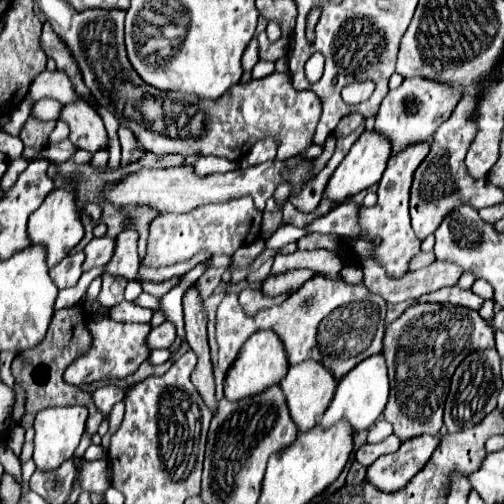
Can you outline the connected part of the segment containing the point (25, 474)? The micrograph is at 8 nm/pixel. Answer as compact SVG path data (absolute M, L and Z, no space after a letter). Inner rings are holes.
M30 459L21 464L21 471L22 471L22 484L21 484L21 492L22 494L26 494L30 491L29 488L29 480L36 470L36 465L33 459Z

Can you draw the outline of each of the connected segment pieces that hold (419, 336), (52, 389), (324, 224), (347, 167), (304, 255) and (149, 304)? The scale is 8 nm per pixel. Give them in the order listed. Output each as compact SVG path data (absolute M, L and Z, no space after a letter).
M429 302L409 306L385 328L383 340L383 356L389 366L391 382L383 416L393 426L393 434L397 434L401 442L423 434L437 434L443 426L443 404L455 368L467 354L493 346L493 330L475 310Z
M73 308L73 310L57 310L53 314L53 324L49 324L49 332L45 336L45 340L41 344L37 344L37 348L31 348L29 352L21 352L15 360L13 360L13 376L15 382L25 386L27 390L27 414L23 418L23 428L29 428L33 424L33 418L39 410L47 408L47 406L87 406L89 408L89 434L95 434L99 424L103 420L107 420L109 416L103 414L93 400L89 400L91 396L87 392L81 392L77 386L69 386L63 380L63 372L65 368L71 364L71 360L81 354L85 348L91 346L91 334L85 330L85 316L81 308Z
M344 202L339 204L331 214L325 218L315 220L307 232L319 232L319 234L339 234L339 236L353 236L353 228L357 228L357 208L359 204Z
M367 130L359 136L359 140L351 146L349 154L343 158L343 162L337 166L333 178L329 180L323 198L329 198L333 202L341 202L349 196L359 194L361 190L377 184L377 180L381 180L381 172L385 172L385 164L391 158L391 144L389 144L389 136L381 136L381 132L373 132Z
M297 250L287 256L275 256L271 274L283 274L297 268L311 268L317 274L325 274L331 278L339 278L339 272L343 268L343 262L335 252L329 250Z
M142 292L134 301L134 304L145 308L150 308L154 313L159 310L160 306L159 299L146 292Z

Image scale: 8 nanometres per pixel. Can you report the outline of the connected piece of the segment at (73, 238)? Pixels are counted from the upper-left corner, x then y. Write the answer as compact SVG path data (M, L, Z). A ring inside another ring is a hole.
M71 182L51 190L49 196L43 200L43 204L29 218L29 238L33 244L45 244L49 268L59 264L71 252L71 248L75 248L81 242L83 234L85 230L81 224L81 214L79 214L79 206Z

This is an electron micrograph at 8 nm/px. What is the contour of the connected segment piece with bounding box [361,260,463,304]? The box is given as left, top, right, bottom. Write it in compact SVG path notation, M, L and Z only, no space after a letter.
M365 260L365 264L361 264L361 270L363 270L363 282L369 288L369 292L379 294L391 304L417 300L419 296L435 292L439 288L455 286L463 274L461 266L441 260L435 260L427 268L407 272L401 278L387 276L385 268L381 268L381 264L373 264L373 260Z

